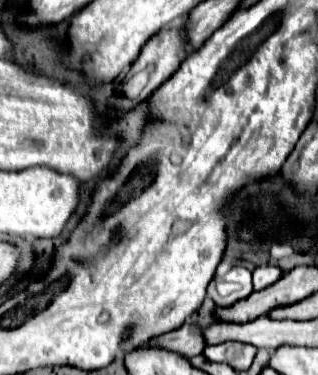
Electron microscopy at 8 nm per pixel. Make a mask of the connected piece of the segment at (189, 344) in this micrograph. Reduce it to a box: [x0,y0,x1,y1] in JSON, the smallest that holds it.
[149,324,205,358]

